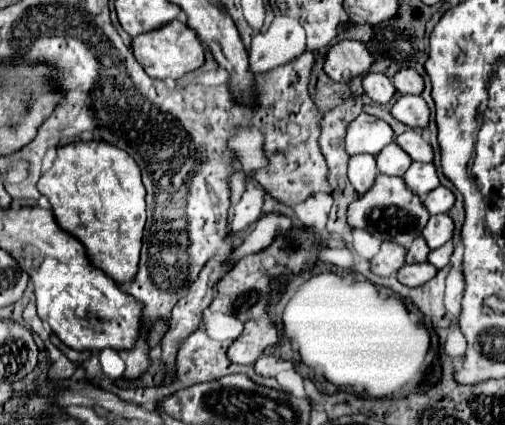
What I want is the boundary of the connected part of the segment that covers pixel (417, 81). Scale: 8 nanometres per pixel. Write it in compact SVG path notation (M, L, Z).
M414 67L400 69L400 71L392 77L392 81L394 81L396 91L402 93L402 95L406 95L406 93L410 93L410 95L420 95L422 89L424 89L424 79L418 75L418 71L416 71Z

